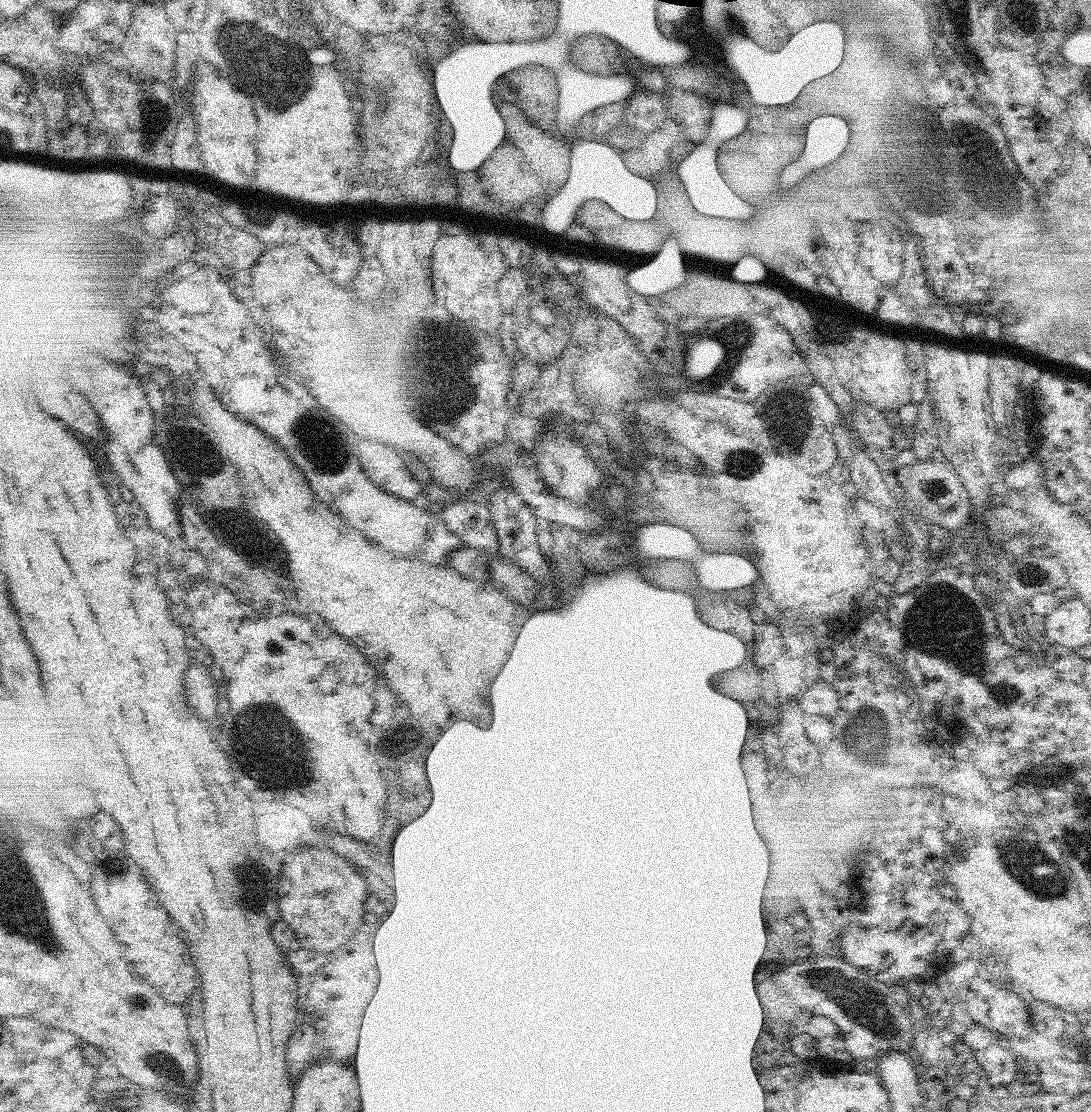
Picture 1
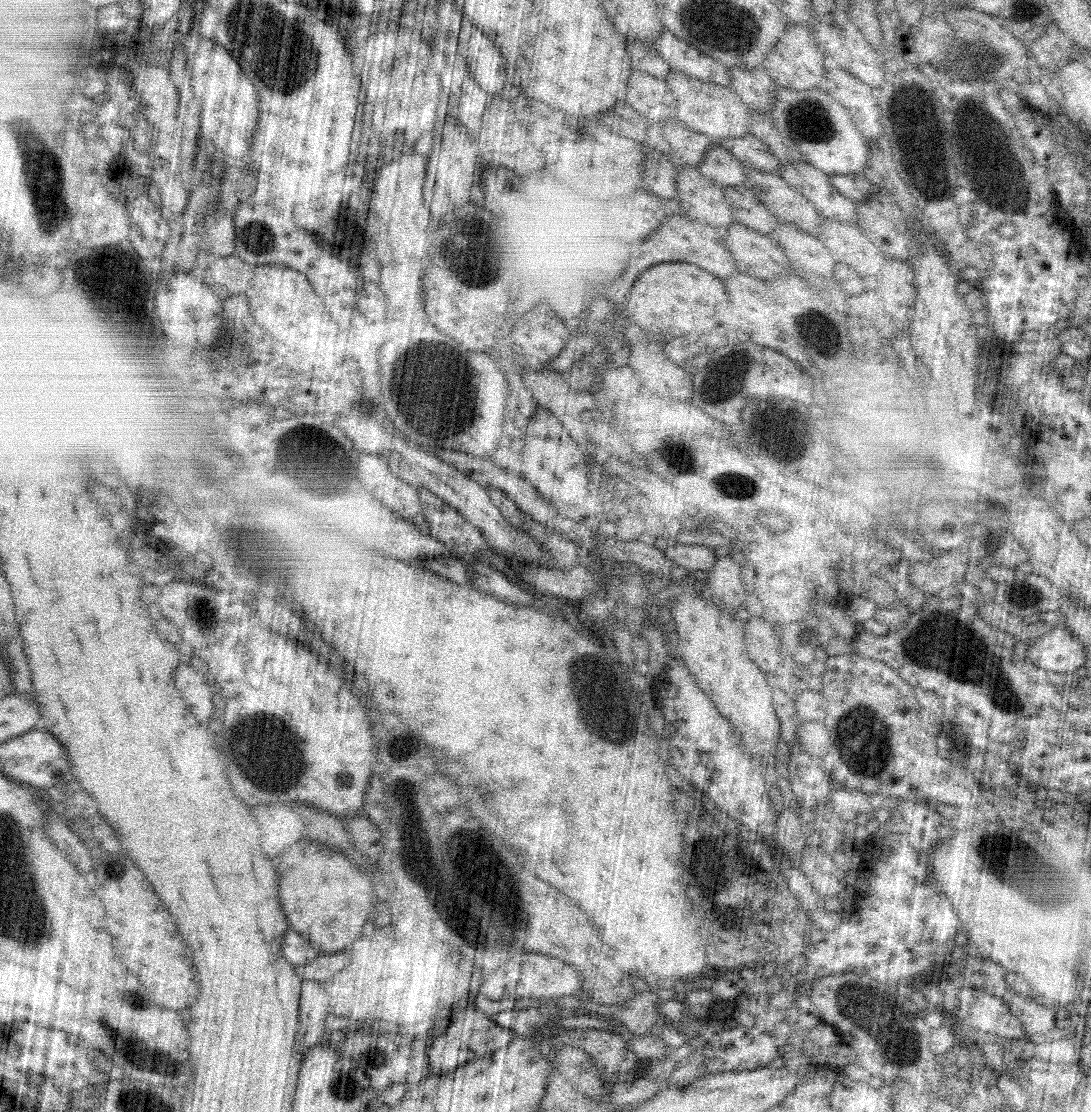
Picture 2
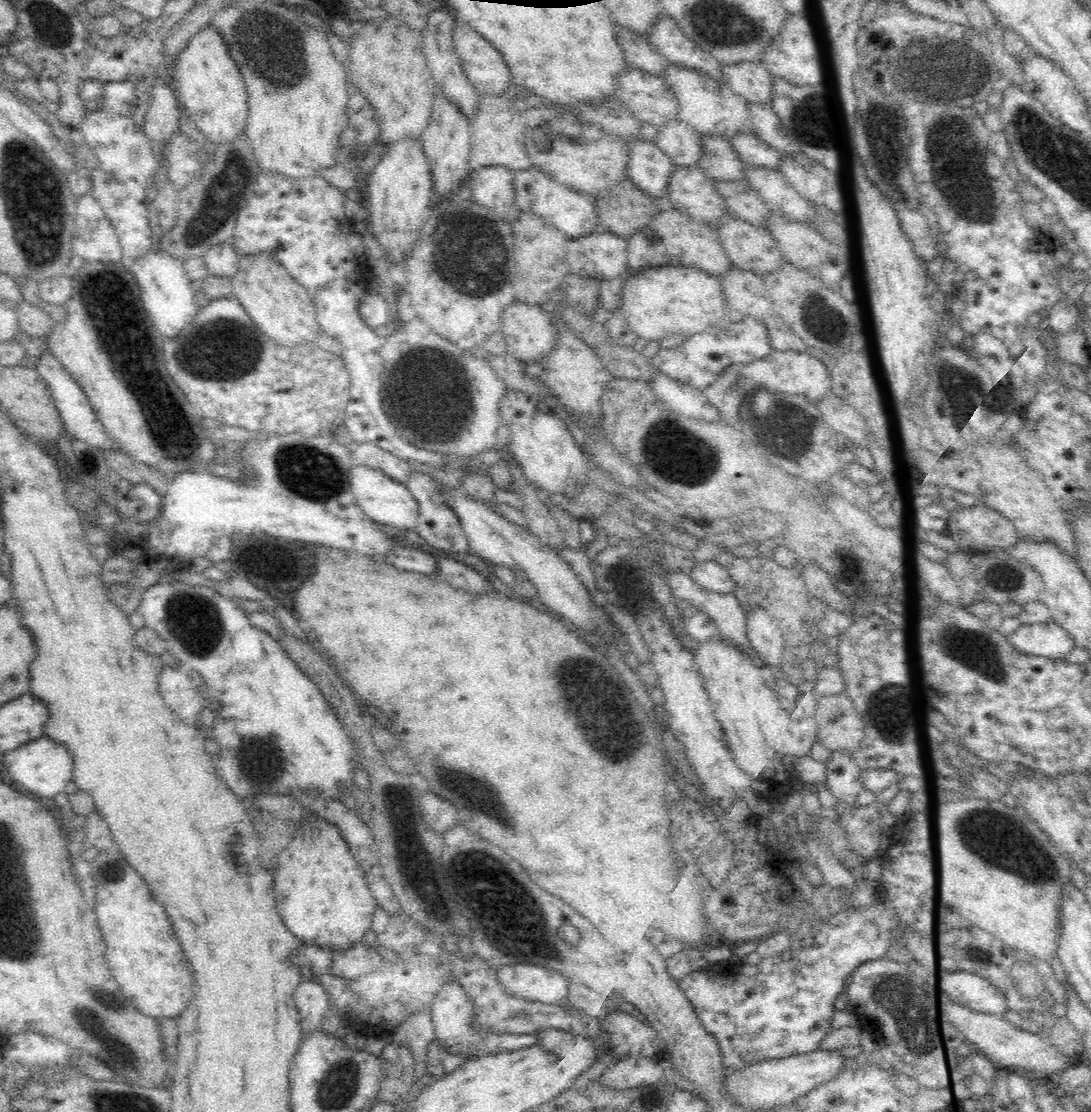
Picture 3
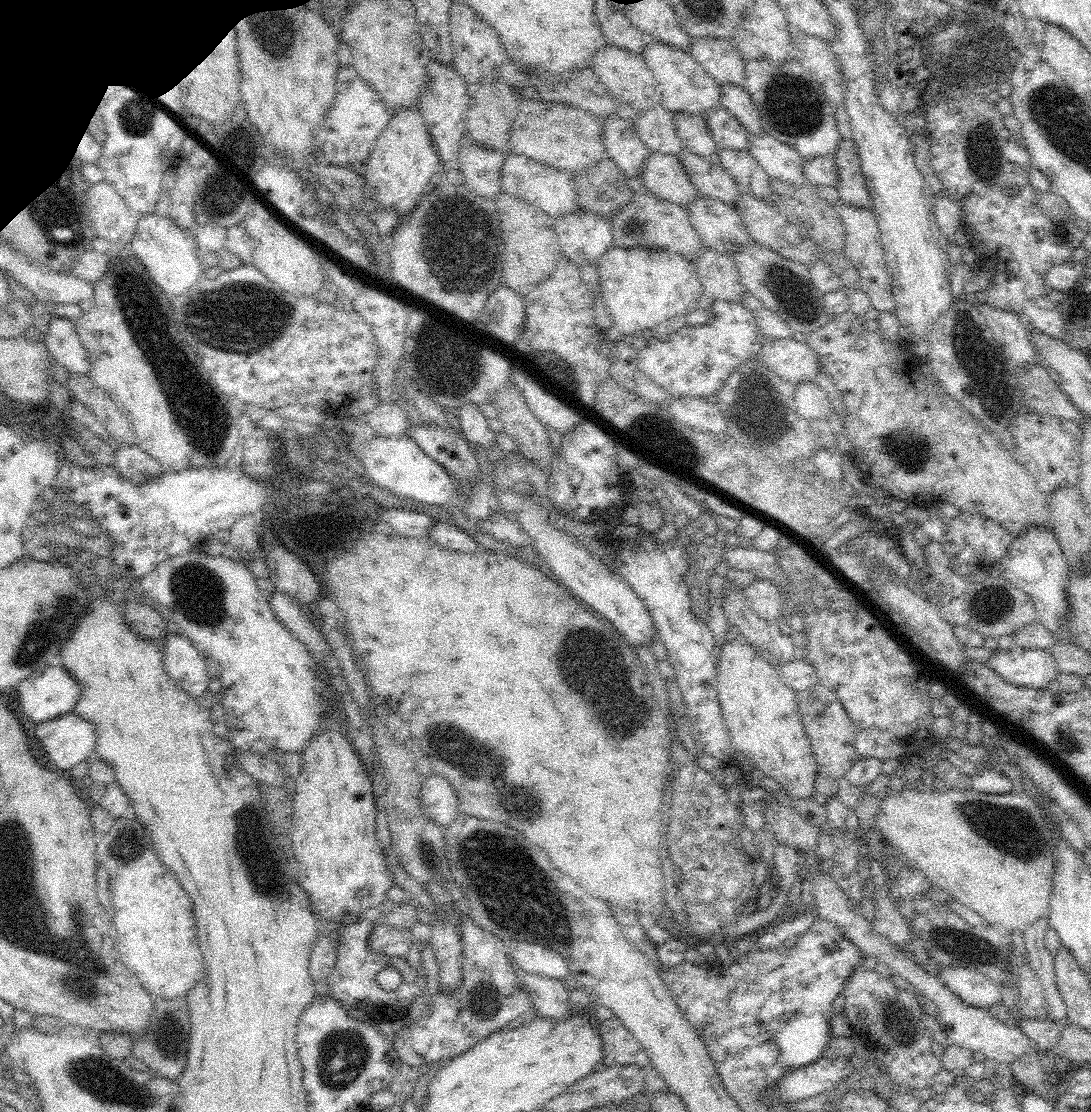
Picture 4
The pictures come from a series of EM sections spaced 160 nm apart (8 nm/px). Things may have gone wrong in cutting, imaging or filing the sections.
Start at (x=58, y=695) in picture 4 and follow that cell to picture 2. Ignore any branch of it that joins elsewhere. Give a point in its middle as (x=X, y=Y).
(x=14, y=715)

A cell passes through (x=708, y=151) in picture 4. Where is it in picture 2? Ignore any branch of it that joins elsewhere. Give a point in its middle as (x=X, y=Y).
(x=719, y=166)

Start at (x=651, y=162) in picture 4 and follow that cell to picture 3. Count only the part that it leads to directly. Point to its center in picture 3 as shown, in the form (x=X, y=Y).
(x=694, y=196)

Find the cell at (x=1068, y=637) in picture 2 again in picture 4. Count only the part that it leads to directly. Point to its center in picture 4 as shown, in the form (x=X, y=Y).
(x=1026, y=667)

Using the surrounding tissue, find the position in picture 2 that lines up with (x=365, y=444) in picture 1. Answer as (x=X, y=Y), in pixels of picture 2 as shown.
(x=362, y=459)

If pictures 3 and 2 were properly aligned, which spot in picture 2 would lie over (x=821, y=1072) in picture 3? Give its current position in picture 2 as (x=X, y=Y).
(x=802, y=1087)

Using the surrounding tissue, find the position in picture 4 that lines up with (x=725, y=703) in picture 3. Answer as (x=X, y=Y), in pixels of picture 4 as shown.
(x=728, y=680)

